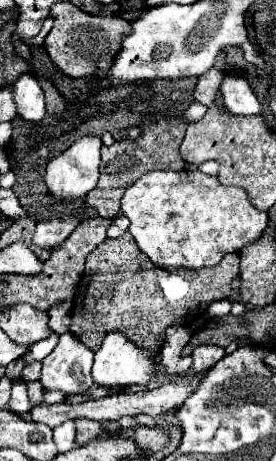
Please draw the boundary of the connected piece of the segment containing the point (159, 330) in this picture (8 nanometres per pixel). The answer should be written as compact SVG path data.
M125 232L121 238L107 238L101 242L87 260L85 274L77 286L75 298L73 298L73 320L69 332L77 336L83 344L87 344L93 352L99 350L103 338L109 332L121 332L127 340L137 344L141 350L149 352L151 356L157 356L163 342L165 342L165 328L169 326L189 326L193 320L205 314L211 302L225 300L231 296L233 280L239 276L239 254L227 254L217 266L209 270L161 270L155 268L149 258L137 248L133 242L133 236Z

